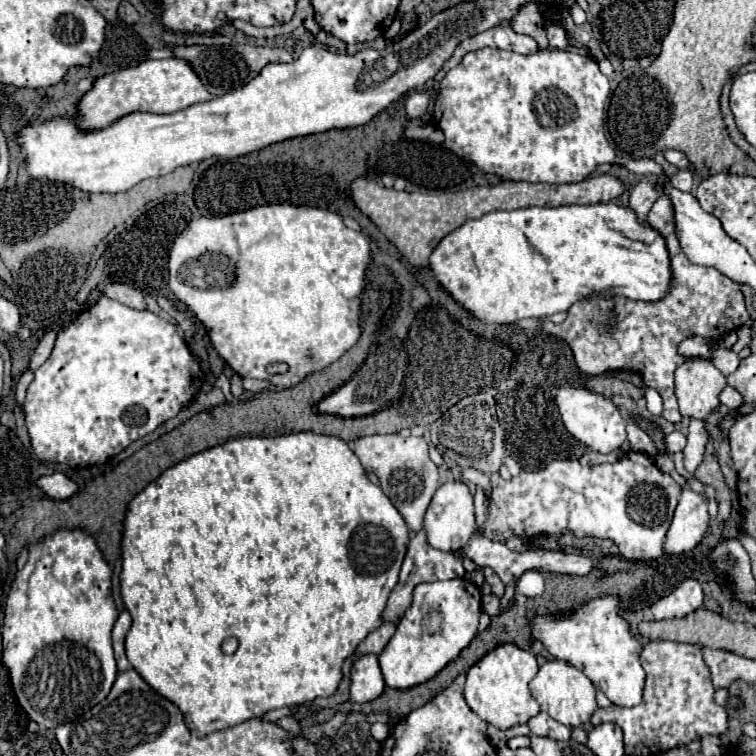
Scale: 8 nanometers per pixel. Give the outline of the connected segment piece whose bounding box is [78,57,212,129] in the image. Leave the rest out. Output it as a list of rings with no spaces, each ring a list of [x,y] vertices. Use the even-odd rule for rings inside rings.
[[[160,59],[160,61],[144,61],[138,67],[128,67],[116,73],[108,73],[96,79],[94,87],[82,97],[78,109],[82,119],[78,125],[82,129],[102,129],[112,125],[126,113],[148,111],[148,113],[176,113],[194,103],[210,101],[206,85],[196,77],[196,71],[184,59]]]

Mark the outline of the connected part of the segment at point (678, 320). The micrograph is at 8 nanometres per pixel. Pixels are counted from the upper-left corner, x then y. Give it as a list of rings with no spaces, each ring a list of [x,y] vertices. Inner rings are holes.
[[[666,193],[660,195],[650,209],[648,225],[660,231],[668,243],[674,275],[674,287],[670,293],[658,303],[630,301],[624,297],[604,299],[594,295],[574,303],[568,309],[568,317],[562,325],[554,325],[546,319],[544,329],[550,335],[568,341],[578,369],[586,375],[602,375],[606,371],[621,369],[640,373],[644,383],[662,395],[662,417],[672,423],[680,423],[682,417],[678,413],[678,401],[674,395],[674,371],[688,359],[678,353],[678,345],[694,335],[700,335],[706,341],[714,339],[714,343],[718,343],[726,333],[746,325],[750,321],[750,313],[738,283],[730,281],[716,269],[700,267],[686,259],[672,221],[672,201],[668,201]]]

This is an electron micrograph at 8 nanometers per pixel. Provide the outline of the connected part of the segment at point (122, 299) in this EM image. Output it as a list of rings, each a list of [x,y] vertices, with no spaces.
[[[106,283],[106,285],[100,285],[100,291],[106,297],[116,299],[118,303],[128,305],[132,309],[146,309],[144,295],[138,289],[134,289],[132,285],[128,285],[128,283]]]

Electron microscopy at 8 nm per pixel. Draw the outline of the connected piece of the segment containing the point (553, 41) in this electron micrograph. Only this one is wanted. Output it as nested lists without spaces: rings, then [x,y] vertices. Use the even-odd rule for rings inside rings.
[[[546,23],[546,31],[548,31],[548,41],[550,41],[550,47],[556,47],[556,49],[566,49],[566,47],[568,47],[566,31],[564,31],[560,25]]]

